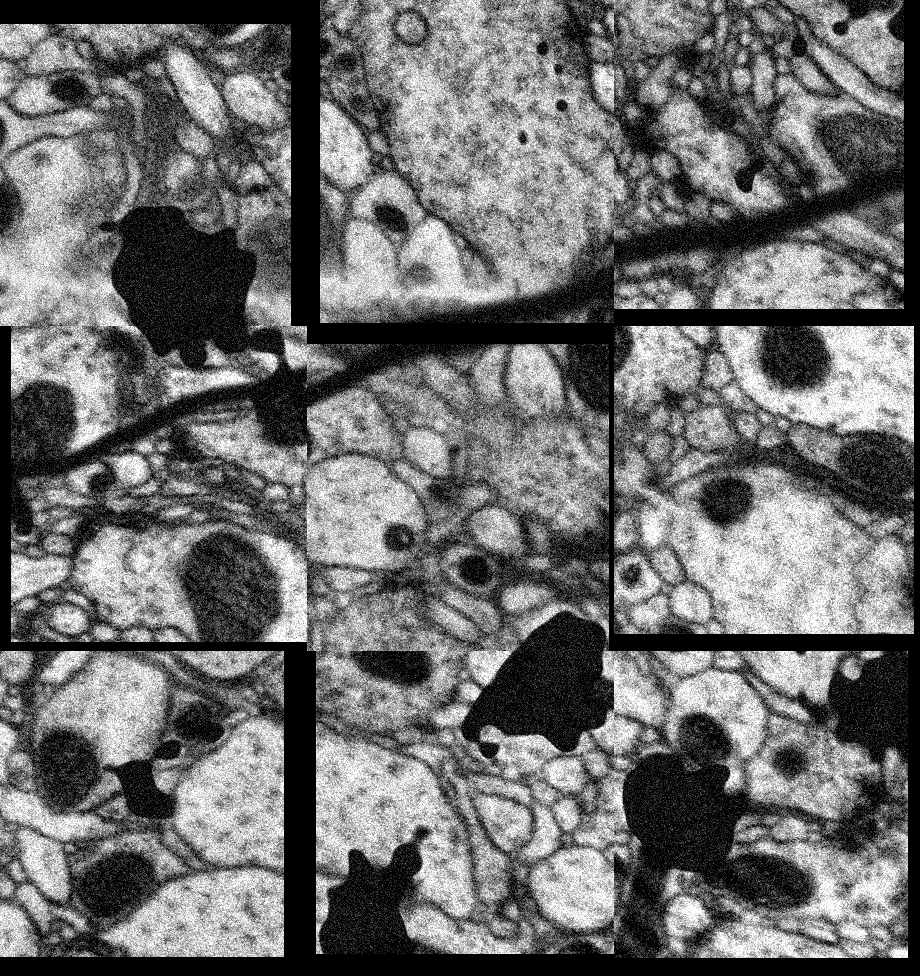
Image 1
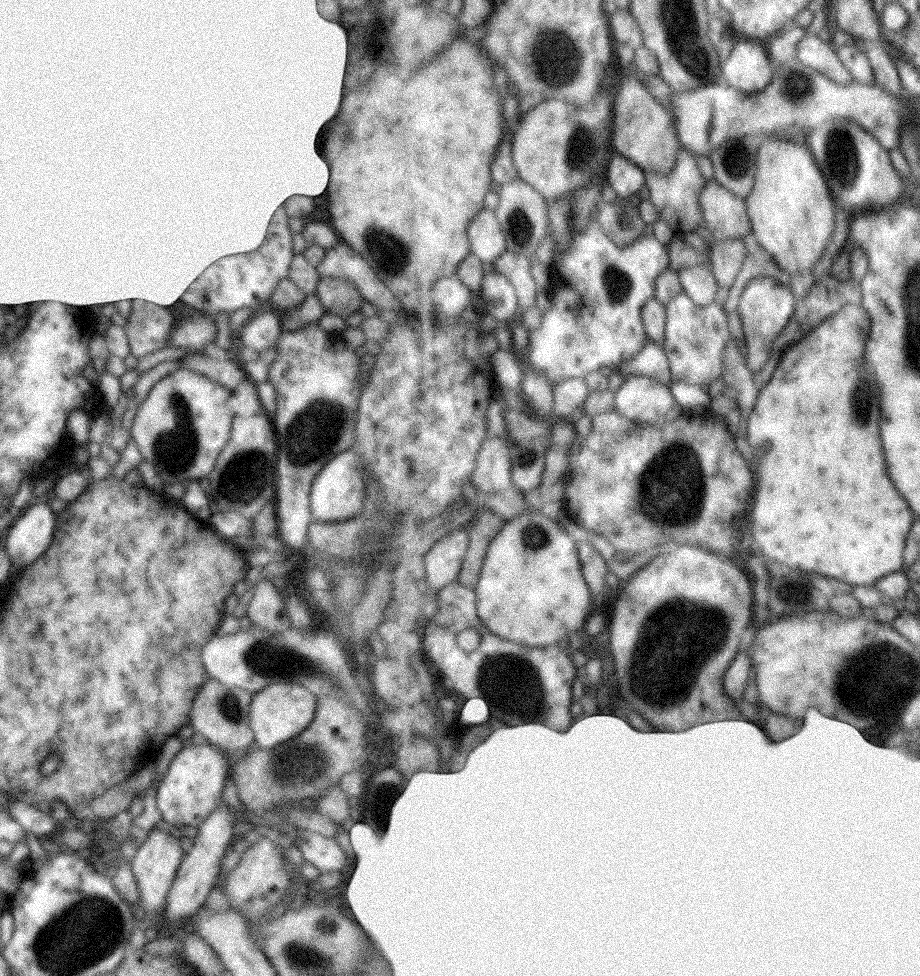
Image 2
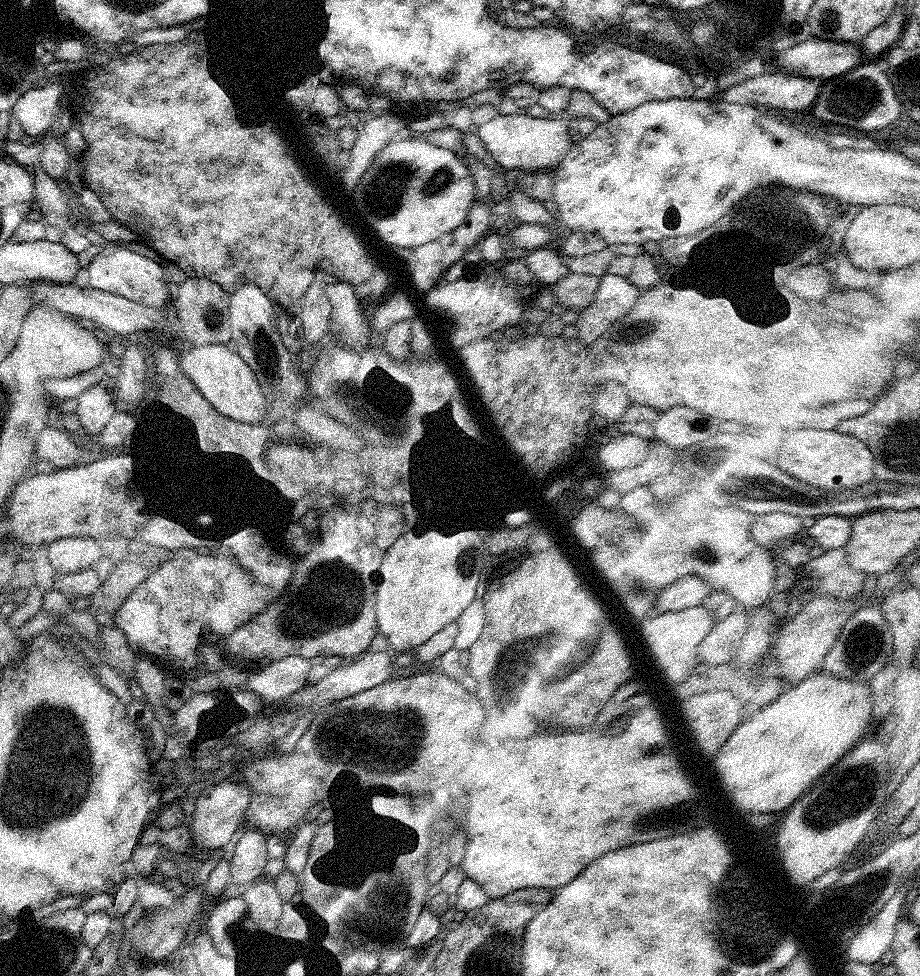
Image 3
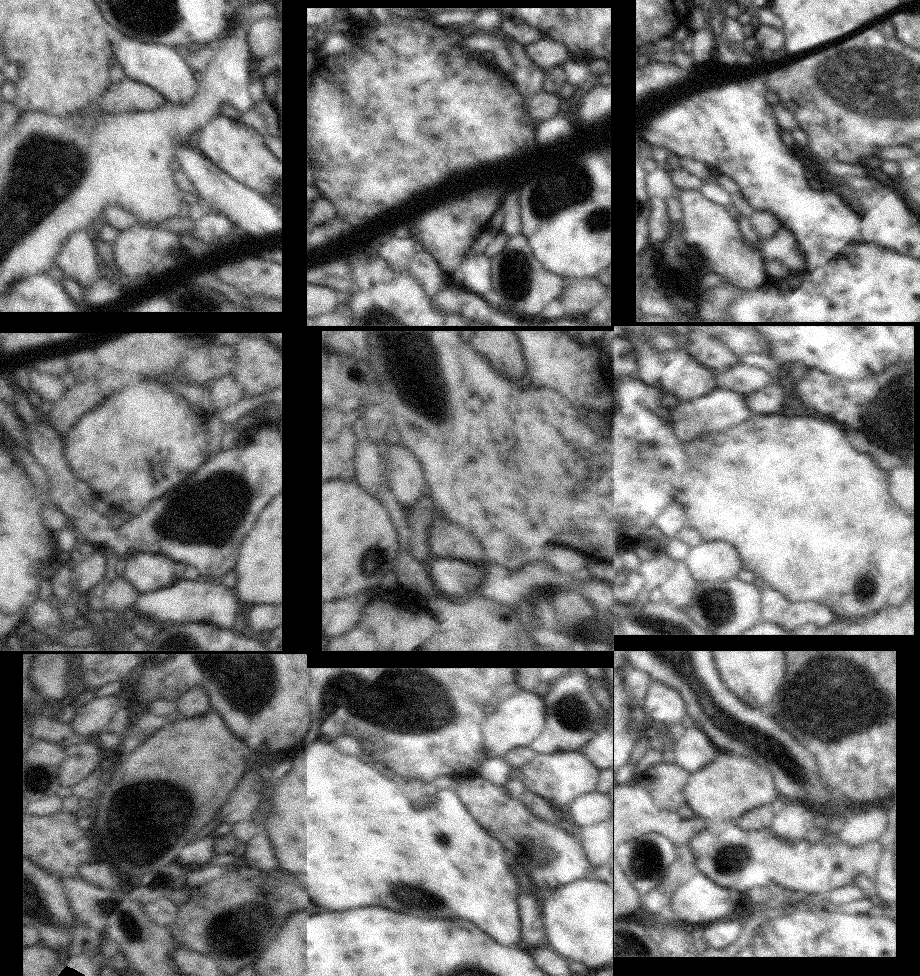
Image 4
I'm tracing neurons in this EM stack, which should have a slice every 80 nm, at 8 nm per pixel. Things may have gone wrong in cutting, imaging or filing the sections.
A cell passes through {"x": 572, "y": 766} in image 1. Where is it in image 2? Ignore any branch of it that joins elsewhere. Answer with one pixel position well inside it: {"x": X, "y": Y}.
{"x": 701, "y": 285}

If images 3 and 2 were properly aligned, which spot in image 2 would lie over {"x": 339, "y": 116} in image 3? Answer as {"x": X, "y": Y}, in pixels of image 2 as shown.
{"x": 89, "y": 479}

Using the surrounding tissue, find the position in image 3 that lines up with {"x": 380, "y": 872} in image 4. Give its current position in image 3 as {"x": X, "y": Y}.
{"x": 599, "y": 817}

